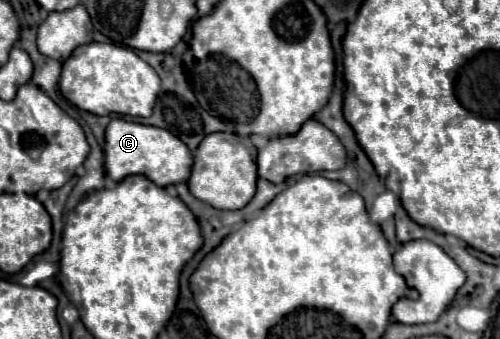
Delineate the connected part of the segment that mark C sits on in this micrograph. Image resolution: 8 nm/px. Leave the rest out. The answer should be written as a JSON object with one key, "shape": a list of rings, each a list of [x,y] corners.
{"shape":[[[112,119],[106,127],[104,167],[114,181],[122,181],[128,175],[146,175],[158,187],[166,187],[190,177],[192,153],[176,135],[170,135],[170,131],[124,119]]]}

